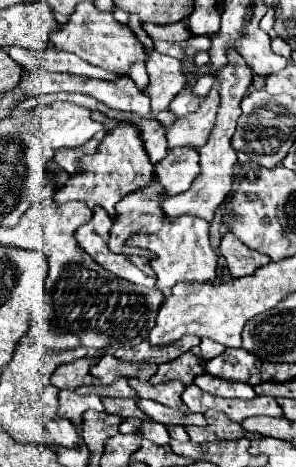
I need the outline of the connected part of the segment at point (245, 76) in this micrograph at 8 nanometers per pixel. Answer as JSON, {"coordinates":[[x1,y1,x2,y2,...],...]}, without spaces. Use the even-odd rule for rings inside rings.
{"coordinates":[[228,49,228,63,216,73,216,81,220,85,220,109,218,109,216,125,210,133,210,139,200,149,200,167,202,167,202,171,194,179,194,183,190,185,188,191,178,193,174,197,166,197,166,201,162,203,162,209,168,213,168,217,178,217,182,213,194,213,196,217,206,217,206,221,212,221,216,207,222,205,226,201,226,197,230,195,230,191,232,191,232,171,234,171,234,165,236,165,236,151,232,149,230,139,236,131,238,117,242,115,240,101,246,95,248,87,252,85,252,77,254,77,254,71,246,65,242,55,234,49]]}

